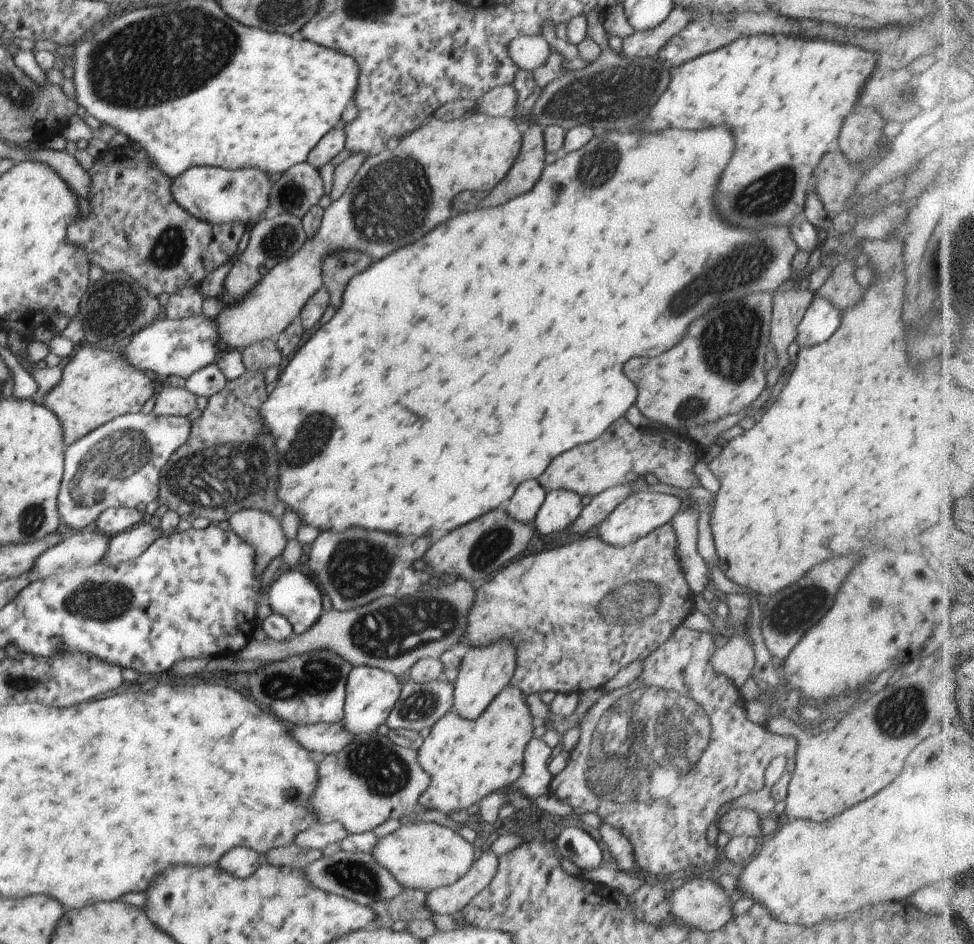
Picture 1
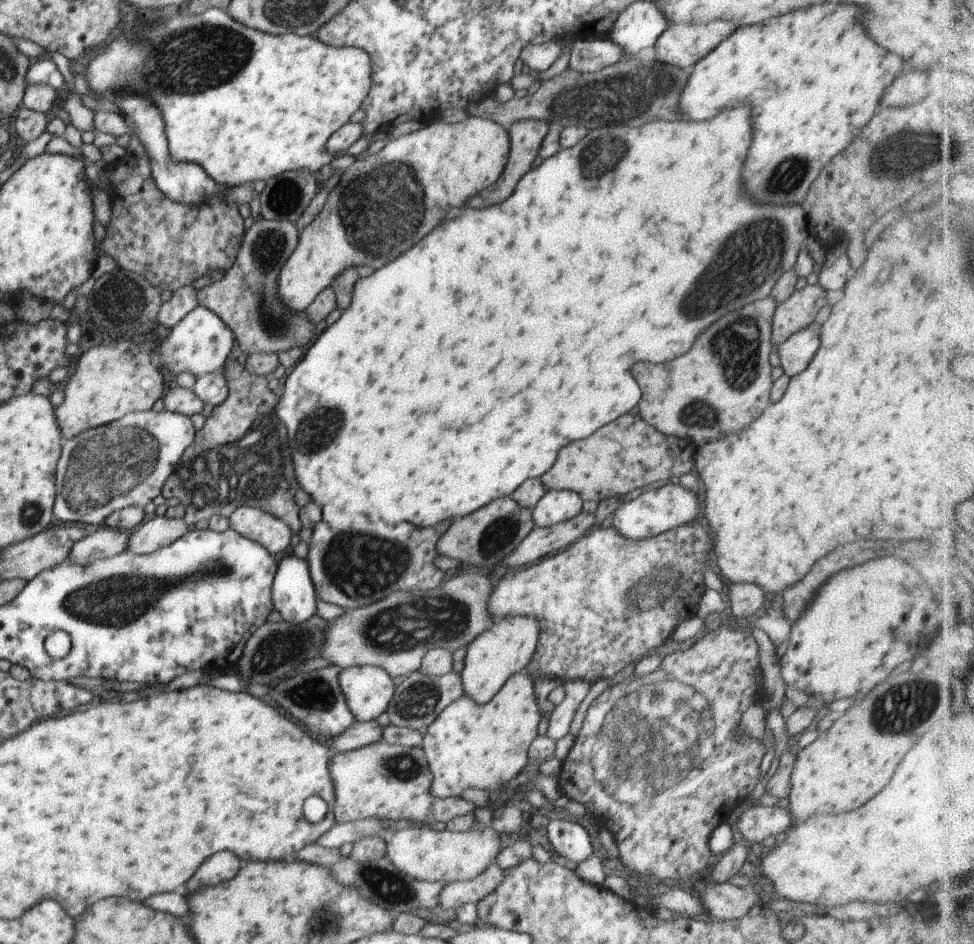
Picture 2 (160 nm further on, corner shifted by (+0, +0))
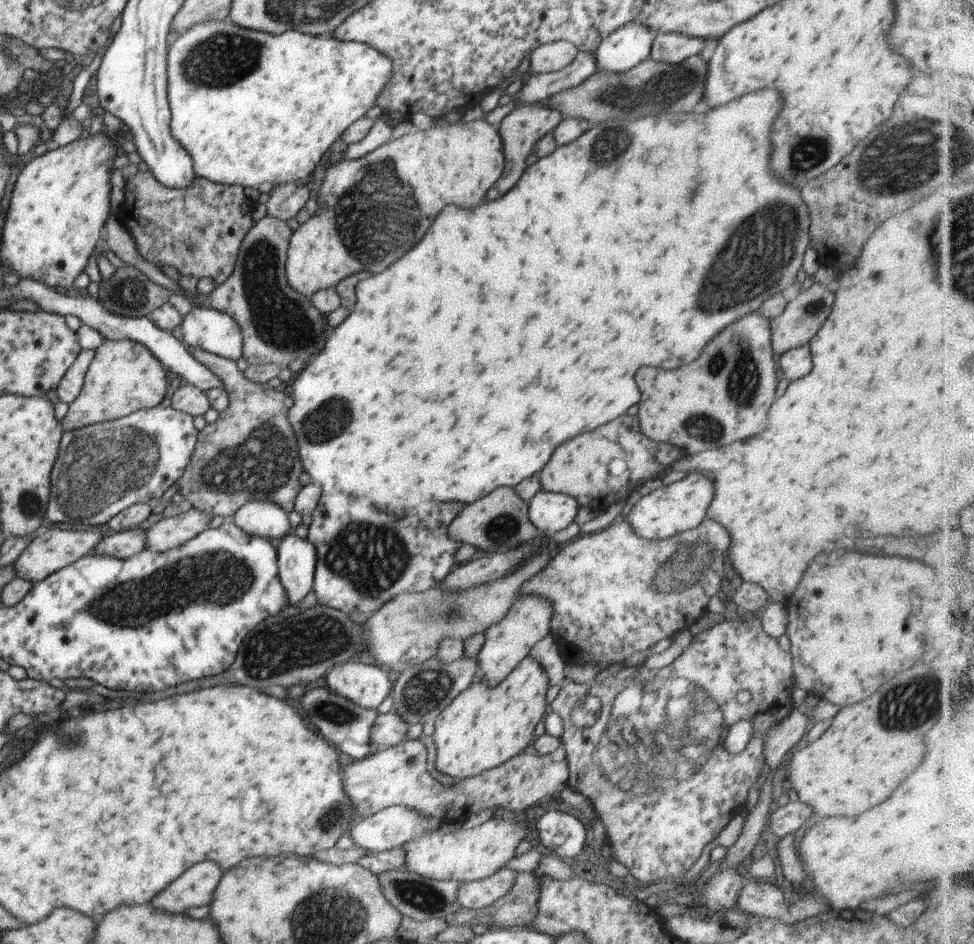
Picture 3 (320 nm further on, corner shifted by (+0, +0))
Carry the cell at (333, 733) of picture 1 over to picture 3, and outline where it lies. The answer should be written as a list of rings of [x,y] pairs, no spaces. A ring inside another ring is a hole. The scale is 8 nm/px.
[[[394,710],[388,714],[378,714],[376,722],[372,724],[372,732],[370,732],[372,744],[376,746],[377,750],[396,746],[407,739],[408,728],[409,726],[402,720],[402,716],[396,714]]]

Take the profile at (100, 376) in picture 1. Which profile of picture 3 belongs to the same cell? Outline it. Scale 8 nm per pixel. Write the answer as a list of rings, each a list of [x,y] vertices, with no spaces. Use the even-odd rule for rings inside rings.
[[[104,339],[95,351],[82,391],[74,402],[70,402],[70,408],[60,423],[64,431],[74,432],[92,424],[119,420],[135,411],[158,406],[166,396],[169,372],[146,346],[127,339]]]

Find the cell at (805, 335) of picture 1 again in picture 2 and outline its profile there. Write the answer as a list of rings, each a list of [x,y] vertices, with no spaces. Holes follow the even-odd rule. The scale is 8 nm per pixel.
[[[816,322],[795,332],[775,352],[775,363],[790,377],[800,374],[812,360],[820,346],[821,326]]]

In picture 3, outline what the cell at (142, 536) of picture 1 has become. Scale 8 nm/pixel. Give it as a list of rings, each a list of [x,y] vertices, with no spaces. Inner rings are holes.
[[[191,509],[174,517],[164,517],[146,530],[146,549],[166,552],[183,546],[200,532],[209,529],[210,520],[212,517],[198,509]]]

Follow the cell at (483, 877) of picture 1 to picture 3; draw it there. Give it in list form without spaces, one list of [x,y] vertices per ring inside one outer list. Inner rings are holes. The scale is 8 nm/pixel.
[[[500,868],[489,878],[462,883],[458,888],[458,903],[467,909],[490,907],[505,896],[515,884],[517,873],[508,868]]]

